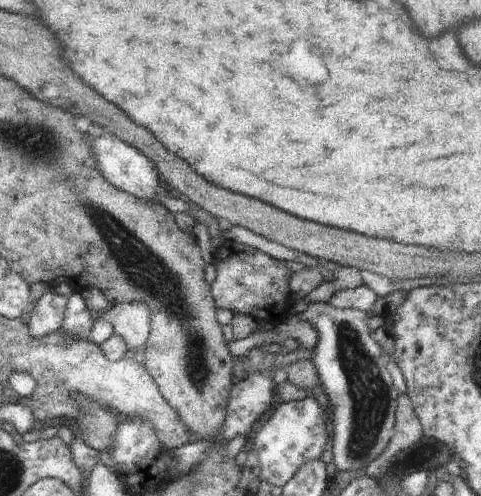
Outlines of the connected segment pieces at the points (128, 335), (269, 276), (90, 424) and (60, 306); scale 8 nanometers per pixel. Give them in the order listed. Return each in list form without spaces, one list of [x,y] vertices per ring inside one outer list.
[[[144,302],[114,305],[112,310],[103,314],[103,318],[113,324],[115,334],[122,335],[126,340],[130,355],[144,351],[151,337],[152,316],[152,310]]]
[[[225,240],[214,252],[214,261],[217,273],[212,284],[212,296],[220,308],[250,314],[258,323],[269,322],[274,327],[283,321],[292,299],[288,290],[292,272],[283,261],[242,243]]]
[[[76,393],[80,402],[82,418],[77,420],[83,432],[83,440],[97,451],[107,451],[116,446],[116,433],[120,428],[120,415],[115,411],[106,410],[102,404],[94,402],[90,396]]]
[[[52,293],[44,295],[37,302],[28,323],[35,338],[44,338],[64,328],[69,302],[70,298]]]

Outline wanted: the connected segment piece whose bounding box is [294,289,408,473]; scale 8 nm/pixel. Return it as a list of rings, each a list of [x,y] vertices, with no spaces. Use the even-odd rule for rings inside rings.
[[[396,290],[386,296],[379,296],[374,302],[372,310],[358,309],[338,309],[330,306],[328,302],[312,302],[302,314],[296,314],[294,320],[304,320],[312,324],[312,328],[316,330],[318,340],[314,348],[312,348],[313,356],[311,361],[316,366],[316,374],[320,380],[320,386],[324,389],[324,393],[329,400],[326,408],[328,416],[332,415],[332,452],[334,461],[341,471],[358,472],[359,468],[366,468],[369,463],[373,462],[388,446],[390,438],[393,436],[393,428],[395,422],[395,412],[398,409],[397,400],[401,393],[398,392],[396,386],[392,382],[392,376],[386,369],[386,365],[381,360],[381,347],[373,334],[370,332],[368,320],[370,317],[385,315],[393,308],[398,308],[404,304],[404,296],[408,294],[406,290]]]

